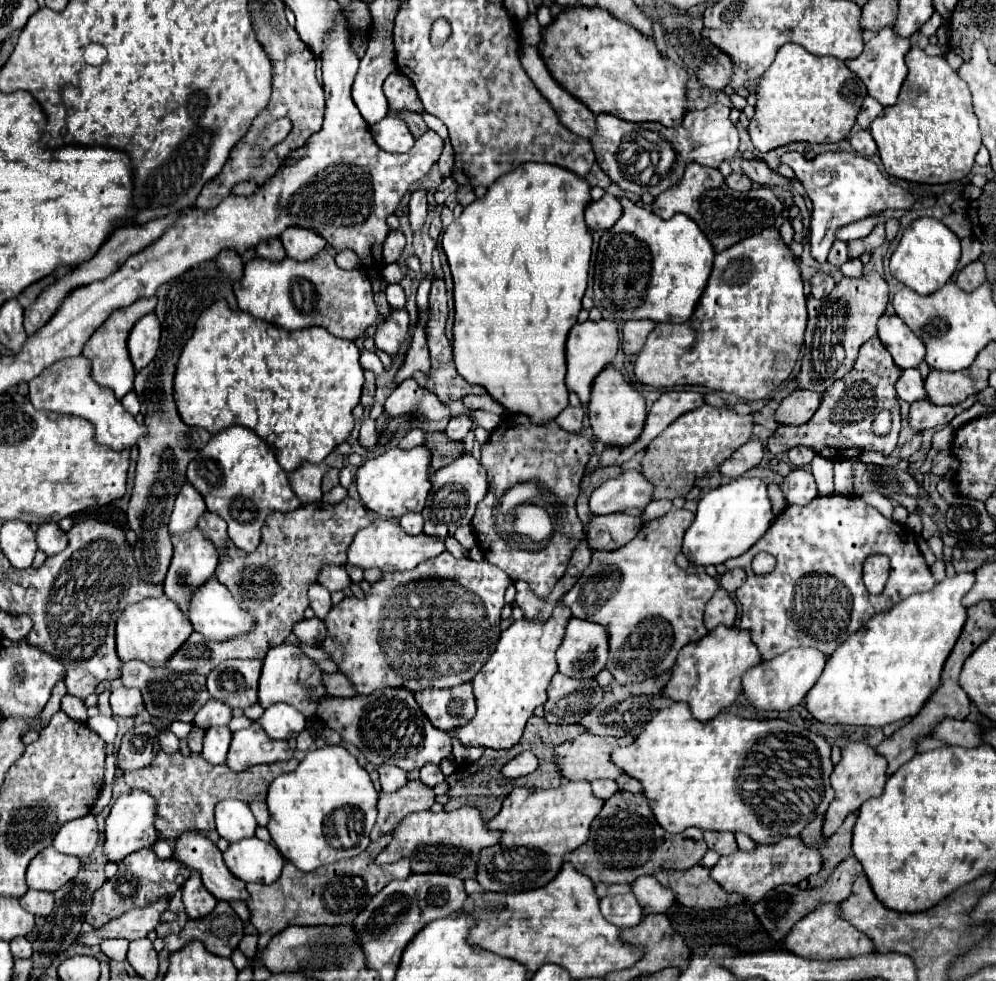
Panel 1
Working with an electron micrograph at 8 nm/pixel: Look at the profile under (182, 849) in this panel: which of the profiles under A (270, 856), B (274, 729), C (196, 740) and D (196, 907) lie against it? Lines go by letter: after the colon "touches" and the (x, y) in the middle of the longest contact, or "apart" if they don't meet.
A: touches (230, 870)
B: apart
C: apart
D: touches (204, 884)

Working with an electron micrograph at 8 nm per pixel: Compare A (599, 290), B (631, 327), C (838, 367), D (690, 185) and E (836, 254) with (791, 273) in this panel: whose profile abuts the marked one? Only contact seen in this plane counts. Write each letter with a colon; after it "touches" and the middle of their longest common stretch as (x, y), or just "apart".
A: touches (698, 299)
B: touches (645, 340)
C: touches (807, 320)
D: touches (745, 238)
E: apart

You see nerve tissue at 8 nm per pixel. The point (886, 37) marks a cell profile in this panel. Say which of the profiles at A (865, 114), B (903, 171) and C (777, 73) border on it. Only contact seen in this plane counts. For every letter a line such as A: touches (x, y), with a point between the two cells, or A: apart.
A: touches (876, 100)
B: touches (904, 79)
C: touches (857, 77)

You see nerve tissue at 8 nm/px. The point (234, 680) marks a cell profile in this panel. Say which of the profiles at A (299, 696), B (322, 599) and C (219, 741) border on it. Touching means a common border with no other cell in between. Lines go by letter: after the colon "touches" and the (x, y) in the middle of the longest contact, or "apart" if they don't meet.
A: touches (258, 681)
B: apart
C: apart

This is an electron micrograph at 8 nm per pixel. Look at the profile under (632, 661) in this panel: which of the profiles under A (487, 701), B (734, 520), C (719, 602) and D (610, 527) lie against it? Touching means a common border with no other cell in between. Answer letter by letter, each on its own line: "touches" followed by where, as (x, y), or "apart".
A: touches (567, 607)
B: touches (686, 530)
C: touches (705, 606)
D: touches (621, 546)

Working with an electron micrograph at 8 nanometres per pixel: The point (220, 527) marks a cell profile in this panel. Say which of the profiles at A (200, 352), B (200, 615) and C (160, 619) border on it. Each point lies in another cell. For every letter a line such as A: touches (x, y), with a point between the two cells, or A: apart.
A: apart
B: apart
C: apart

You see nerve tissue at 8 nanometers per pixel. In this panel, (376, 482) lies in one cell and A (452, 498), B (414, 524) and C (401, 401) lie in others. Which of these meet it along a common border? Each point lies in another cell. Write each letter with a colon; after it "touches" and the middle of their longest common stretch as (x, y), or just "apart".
A: touches (428, 493)
B: touches (408, 512)
C: apart

